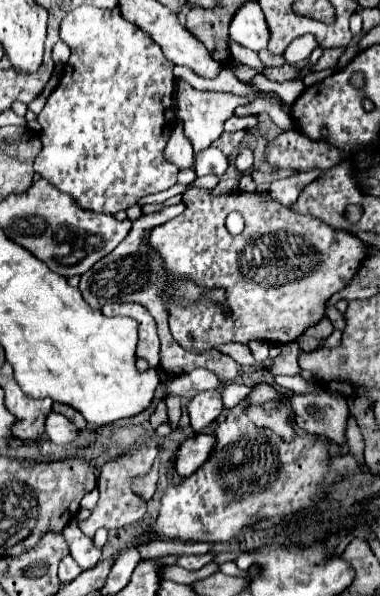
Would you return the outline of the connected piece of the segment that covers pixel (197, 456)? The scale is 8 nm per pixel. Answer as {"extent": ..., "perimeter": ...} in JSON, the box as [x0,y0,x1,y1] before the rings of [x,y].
{"extent":[175,433,215,477],"perimeter":[[[195,433],[193,437],[185,439],[179,451],[175,453],[175,471],[183,477],[193,475],[211,455],[215,445],[215,437],[207,433]]]}

